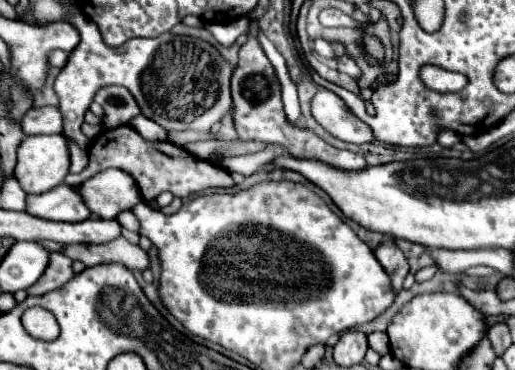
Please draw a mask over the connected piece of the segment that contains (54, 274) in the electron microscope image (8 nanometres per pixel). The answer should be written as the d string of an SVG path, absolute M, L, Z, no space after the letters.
M51 253L51 263L47 267L47 271L41 275L41 279L31 285L27 289L29 295L45 295L53 289L63 287L71 277L73 277L73 269L71 269L71 259L63 253Z

